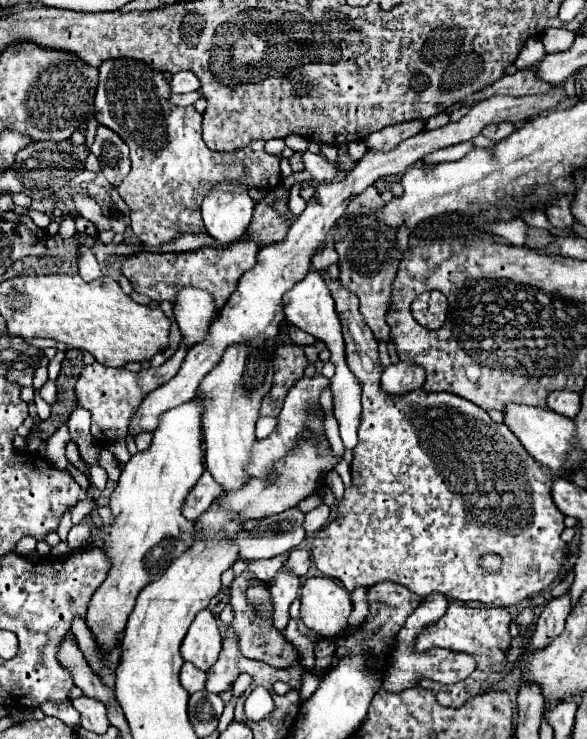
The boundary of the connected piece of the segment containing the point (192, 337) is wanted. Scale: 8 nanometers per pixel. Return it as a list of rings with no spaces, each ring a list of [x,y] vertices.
[[[184,288],[180,290],[178,300],[174,302],[174,318],[180,326],[180,332],[186,338],[188,346],[198,344],[208,334],[210,322],[218,316],[212,296],[204,290]]]

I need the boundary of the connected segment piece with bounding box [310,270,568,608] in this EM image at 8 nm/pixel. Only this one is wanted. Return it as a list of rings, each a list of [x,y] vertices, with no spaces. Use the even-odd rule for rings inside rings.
[[[322,270],[322,274],[336,300],[336,312],[342,322],[342,334],[344,334],[344,344],[346,344],[346,362],[348,362],[350,370],[354,372],[354,376],[358,380],[362,380],[362,418],[360,418],[360,428],[358,428],[360,444],[354,450],[354,460],[350,466],[352,484],[350,484],[350,488],[346,488],[344,500],[338,506],[338,518],[334,522],[330,522],[330,526],[324,526],[312,542],[310,552],[312,552],[316,568],[330,578],[338,578],[348,592],[352,592],[356,588],[372,588],[378,582],[390,580],[394,584],[408,588],[422,600],[432,596],[432,592],[434,594],[440,592],[446,598],[452,598],[458,602],[482,602],[482,604],[494,604],[494,606],[506,606],[506,608],[548,590],[562,570],[562,558],[566,556],[566,548],[568,548],[566,542],[562,542],[562,538],[560,538],[562,526],[564,526],[564,514],[552,504],[552,496],[550,496],[550,488],[548,488],[548,480],[552,480],[552,474],[548,472],[548,468],[544,468],[542,464],[536,464],[536,460],[532,460],[532,456],[528,456],[528,452],[524,452],[524,446],[520,444],[520,440],[516,440],[512,430],[508,430],[504,424],[496,424],[488,416],[486,410],[482,410],[480,406],[476,406],[456,394],[448,394],[448,392],[428,394],[424,390],[414,390],[414,392],[398,396],[398,398],[384,396],[384,392],[380,392],[380,388],[378,388],[378,376],[382,372],[382,368],[378,366],[378,342],[372,336],[372,330],[364,324],[364,320],[360,316],[356,296],[352,292],[348,292],[346,288],[340,288],[338,280],[328,282],[328,276],[324,270]],[[486,552],[494,552],[494,554],[502,556],[500,572],[488,574],[486,570],[482,570],[478,566],[480,556]]]

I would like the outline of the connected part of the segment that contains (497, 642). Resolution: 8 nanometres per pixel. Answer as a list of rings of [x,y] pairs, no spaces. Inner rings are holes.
[[[452,602],[446,610],[446,614],[432,626],[426,626],[422,634],[416,640],[416,650],[428,650],[434,646],[448,648],[454,652],[466,652],[474,656],[476,660],[476,670],[462,682],[456,684],[440,684],[432,680],[420,680],[420,686],[426,690],[432,690],[438,698],[440,704],[444,706],[460,706],[468,696],[474,696],[476,692],[486,692],[492,688],[498,680],[502,680],[512,668],[506,668],[506,652],[510,648],[510,612],[506,608],[472,608],[466,604]]]

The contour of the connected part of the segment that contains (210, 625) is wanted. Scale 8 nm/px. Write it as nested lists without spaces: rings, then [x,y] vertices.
[[[200,610],[182,642],[182,658],[200,670],[206,670],[218,660],[220,650],[222,644],[216,619],[210,610]]]

